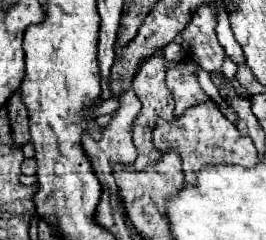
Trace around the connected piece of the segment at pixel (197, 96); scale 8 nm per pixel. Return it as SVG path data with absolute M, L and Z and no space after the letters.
M188 55L180 65L168 69L166 87L172 91L172 97L176 101L174 115L182 115L188 107L194 107L196 103L204 103L204 99L210 99L198 83L198 69L200 65L192 63Z

